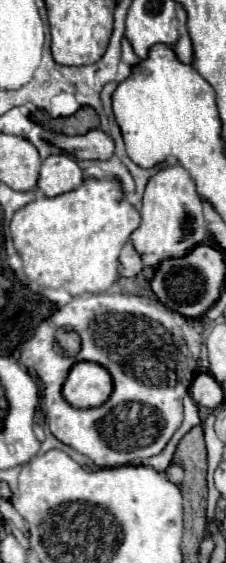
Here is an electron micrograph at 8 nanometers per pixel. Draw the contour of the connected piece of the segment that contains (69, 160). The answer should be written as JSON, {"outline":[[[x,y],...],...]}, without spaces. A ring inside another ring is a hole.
{"outline":[[[52,154],[42,162],[38,188],[46,196],[72,192],[84,182],[84,172],[70,154]]]}

